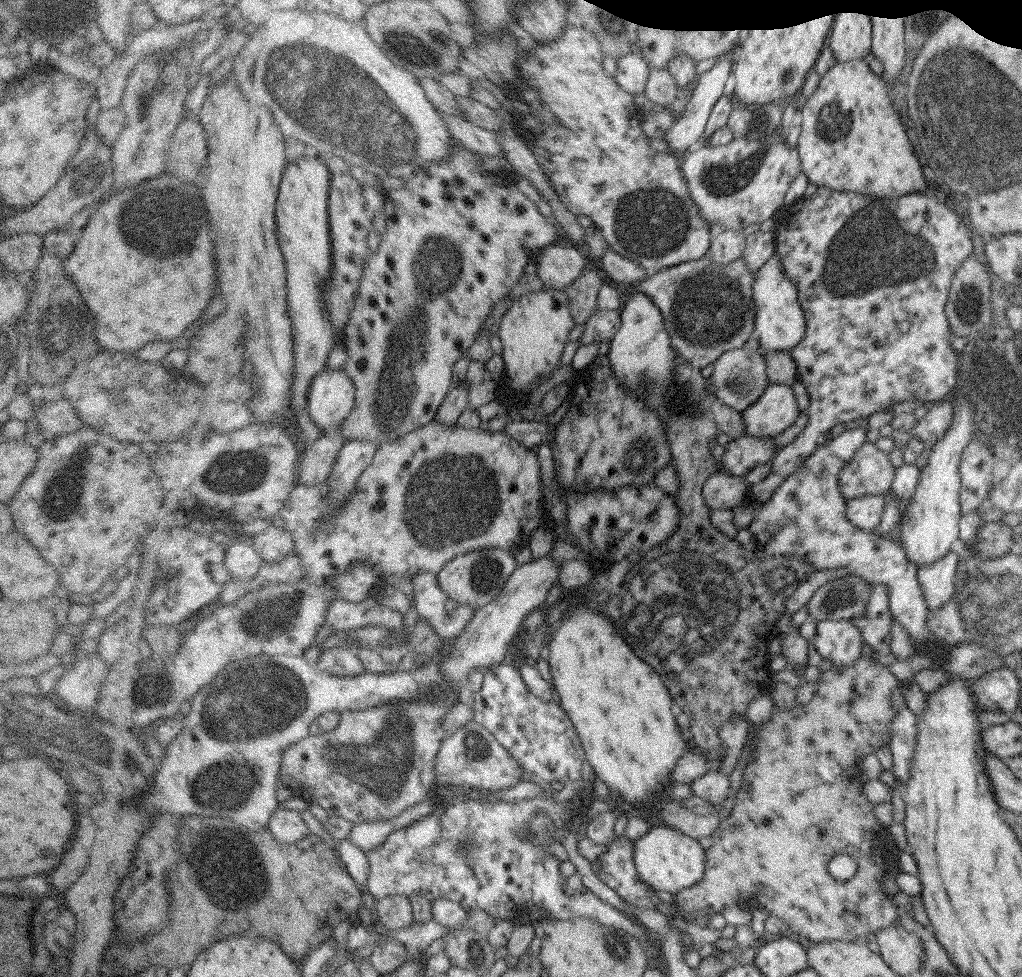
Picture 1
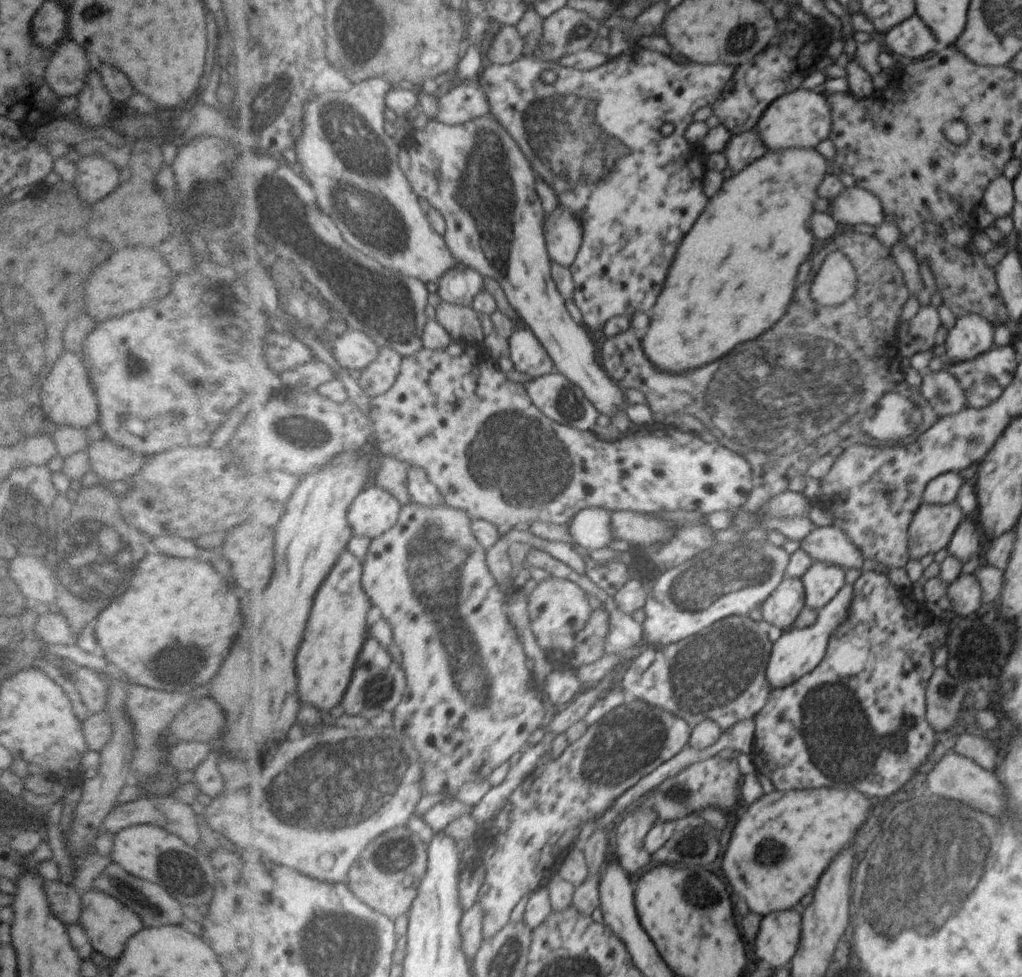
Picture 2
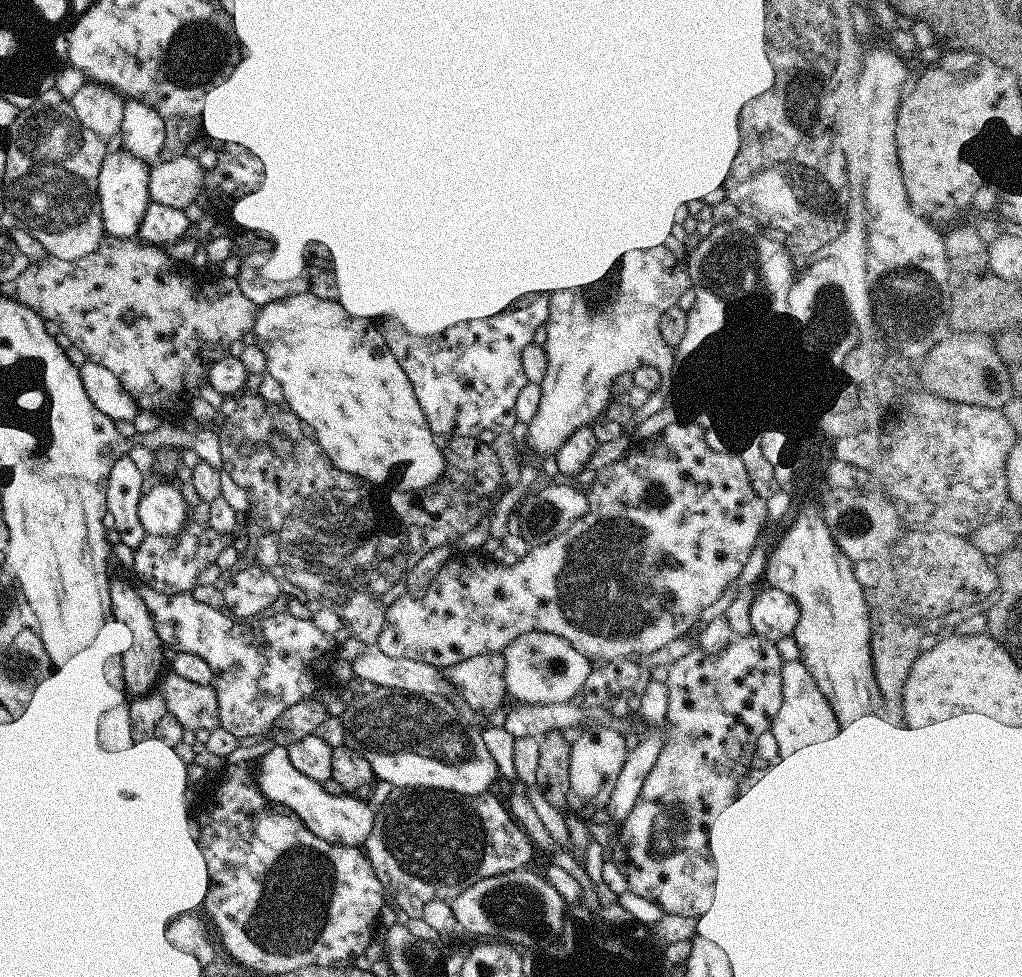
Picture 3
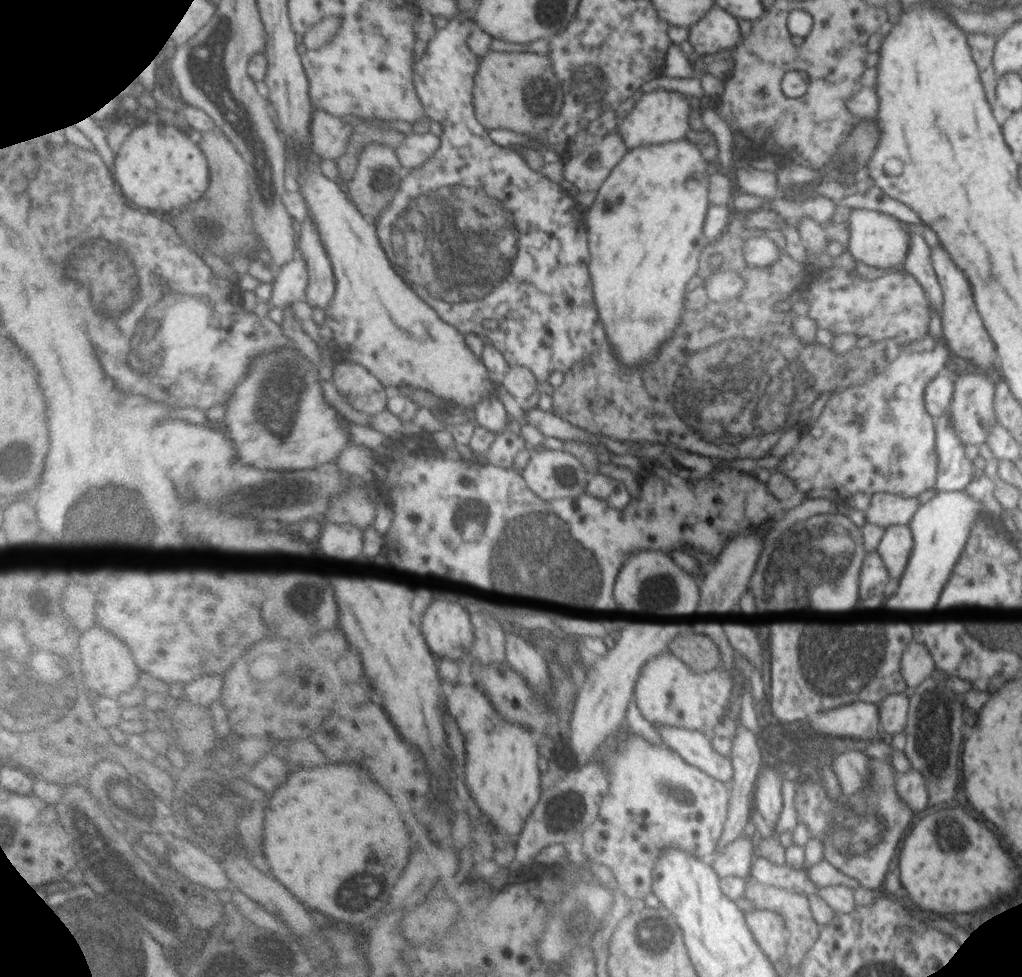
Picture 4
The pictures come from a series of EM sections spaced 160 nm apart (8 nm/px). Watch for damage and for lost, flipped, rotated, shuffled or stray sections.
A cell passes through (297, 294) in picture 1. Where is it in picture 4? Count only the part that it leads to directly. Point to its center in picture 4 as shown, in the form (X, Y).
(502, 776)

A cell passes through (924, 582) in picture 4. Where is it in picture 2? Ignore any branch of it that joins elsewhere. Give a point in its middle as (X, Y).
(795, 652)

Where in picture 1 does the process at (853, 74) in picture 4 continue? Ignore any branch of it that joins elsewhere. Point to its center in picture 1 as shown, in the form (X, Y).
(800, 802)

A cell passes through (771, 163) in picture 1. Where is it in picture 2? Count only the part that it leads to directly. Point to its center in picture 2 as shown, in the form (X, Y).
(712, 783)

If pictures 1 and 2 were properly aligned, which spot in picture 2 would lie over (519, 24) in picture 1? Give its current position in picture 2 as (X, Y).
(443, 938)

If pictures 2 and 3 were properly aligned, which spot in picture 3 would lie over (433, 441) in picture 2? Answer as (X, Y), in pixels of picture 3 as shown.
(718, 552)

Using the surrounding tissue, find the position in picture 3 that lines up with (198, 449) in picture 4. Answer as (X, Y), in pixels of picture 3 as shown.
(812, 289)

